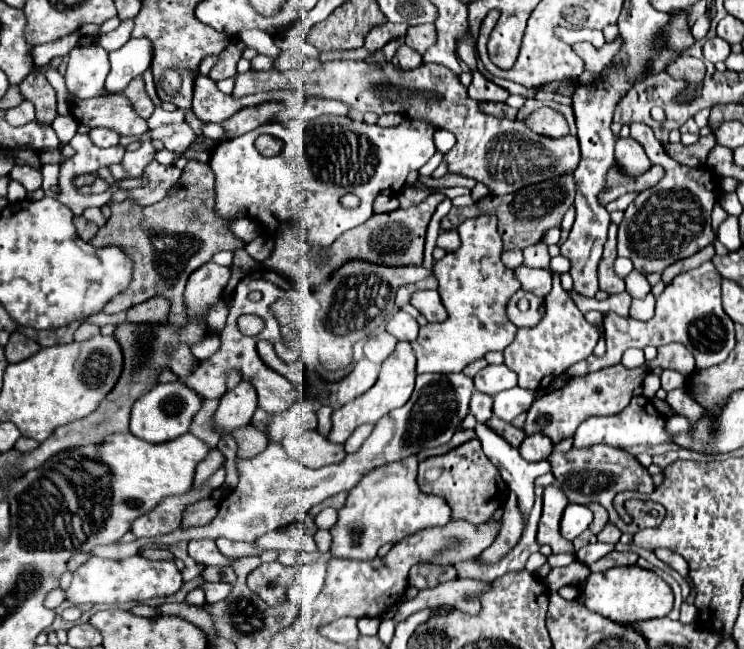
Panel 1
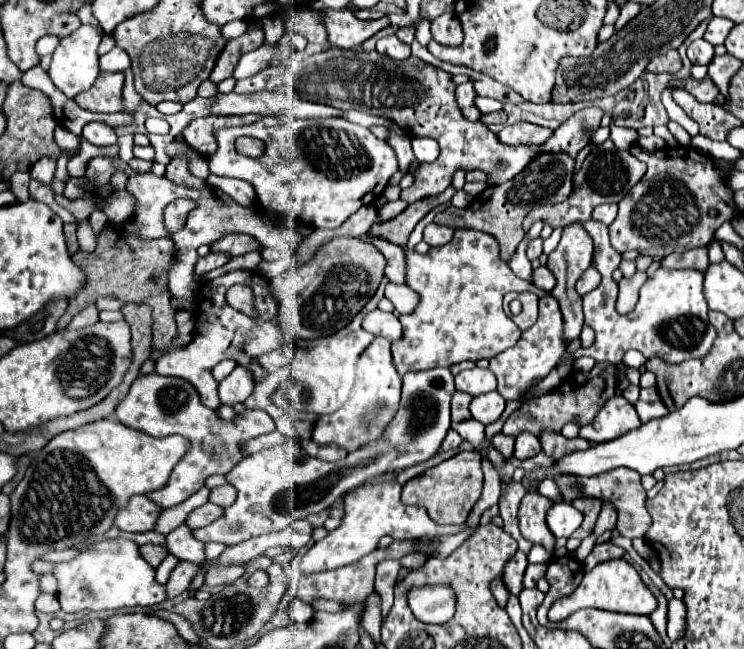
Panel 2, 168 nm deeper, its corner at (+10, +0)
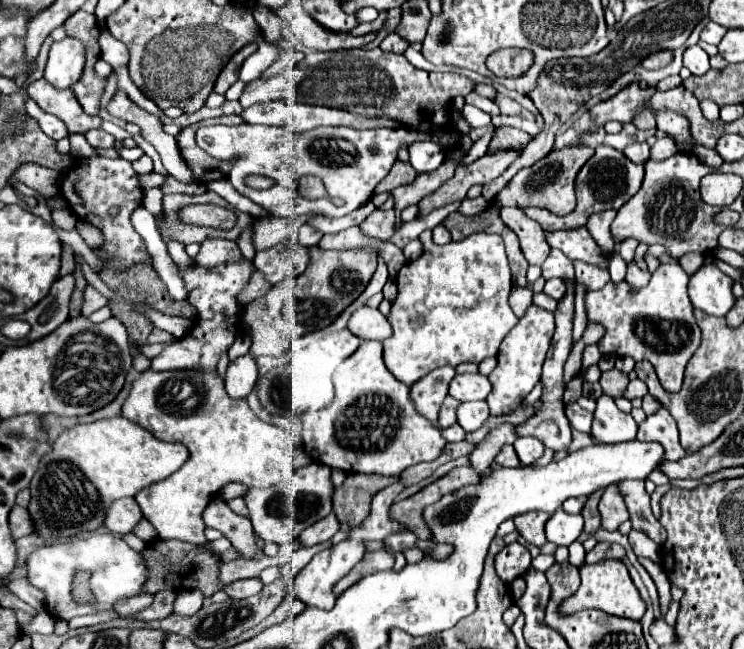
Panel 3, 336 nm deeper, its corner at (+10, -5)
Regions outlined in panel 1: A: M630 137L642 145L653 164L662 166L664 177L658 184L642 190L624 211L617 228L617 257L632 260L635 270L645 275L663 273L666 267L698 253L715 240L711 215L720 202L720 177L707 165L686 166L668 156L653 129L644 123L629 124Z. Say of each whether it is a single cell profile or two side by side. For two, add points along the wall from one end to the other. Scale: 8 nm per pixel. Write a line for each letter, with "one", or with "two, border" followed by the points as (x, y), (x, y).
A: one

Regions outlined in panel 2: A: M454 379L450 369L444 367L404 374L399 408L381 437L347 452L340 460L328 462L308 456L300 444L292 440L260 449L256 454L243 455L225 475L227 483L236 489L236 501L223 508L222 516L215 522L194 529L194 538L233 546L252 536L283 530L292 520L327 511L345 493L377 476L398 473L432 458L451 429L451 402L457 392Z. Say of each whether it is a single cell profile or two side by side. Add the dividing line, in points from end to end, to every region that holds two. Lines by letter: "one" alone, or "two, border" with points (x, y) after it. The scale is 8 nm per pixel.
A: one

